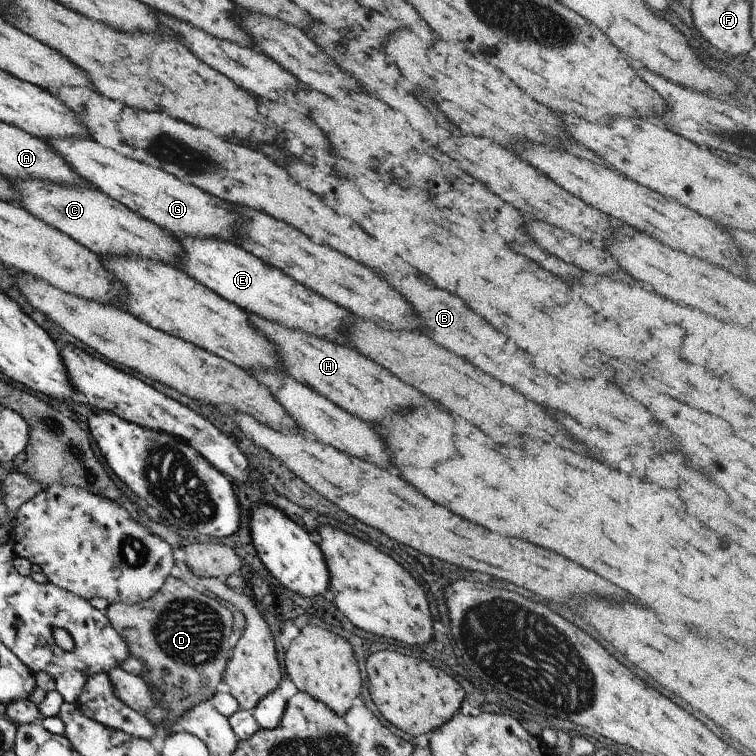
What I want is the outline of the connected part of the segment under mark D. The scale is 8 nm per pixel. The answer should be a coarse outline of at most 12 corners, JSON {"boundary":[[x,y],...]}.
{"boundary":[[167,575],[105,618],[170,684],[173,724],[209,701],[231,658],[231,612]]}

